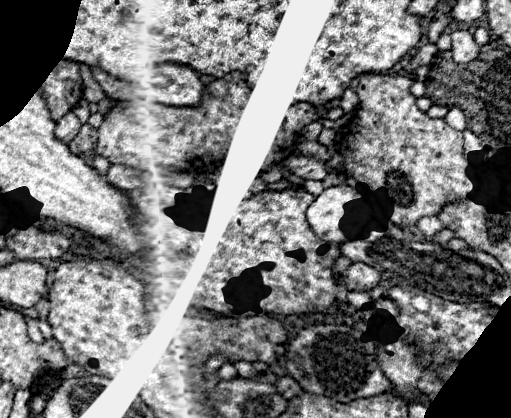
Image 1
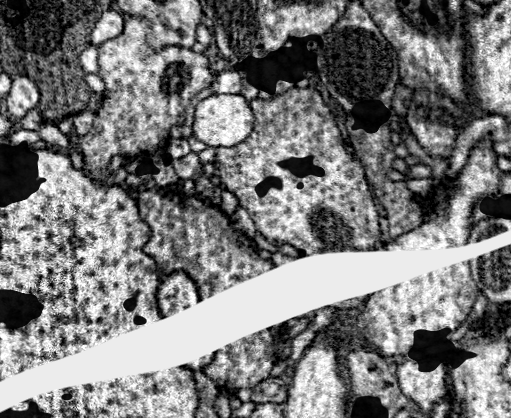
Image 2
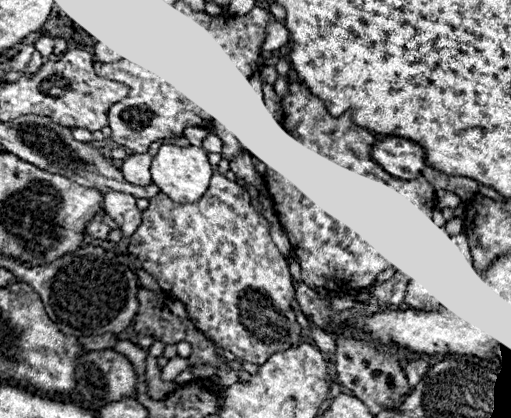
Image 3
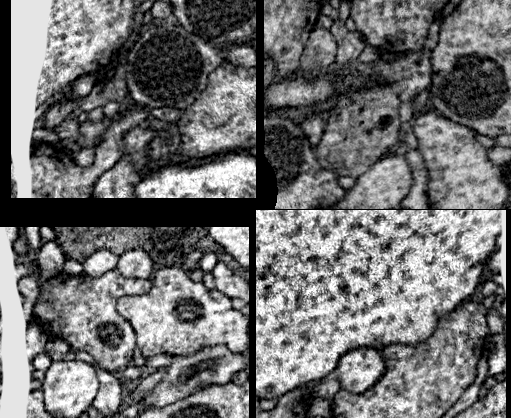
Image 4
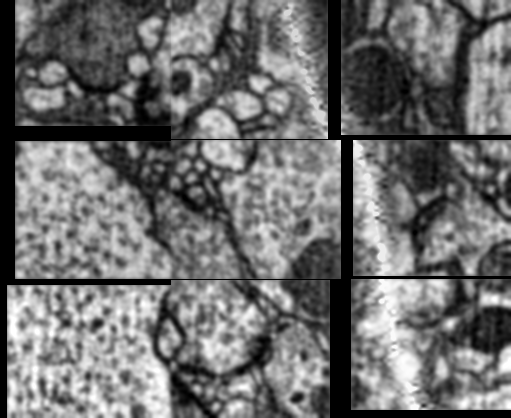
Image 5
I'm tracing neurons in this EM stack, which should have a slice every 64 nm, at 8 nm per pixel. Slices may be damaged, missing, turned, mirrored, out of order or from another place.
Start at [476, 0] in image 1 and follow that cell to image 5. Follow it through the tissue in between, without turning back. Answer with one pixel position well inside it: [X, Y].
[38, 99]

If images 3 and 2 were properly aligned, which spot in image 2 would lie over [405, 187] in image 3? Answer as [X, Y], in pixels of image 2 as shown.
[220, 359]

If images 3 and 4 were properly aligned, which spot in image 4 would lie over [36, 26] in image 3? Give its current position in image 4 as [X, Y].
[220, 246]

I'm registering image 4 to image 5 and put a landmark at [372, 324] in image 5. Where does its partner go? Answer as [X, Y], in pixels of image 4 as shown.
[432, 130]

